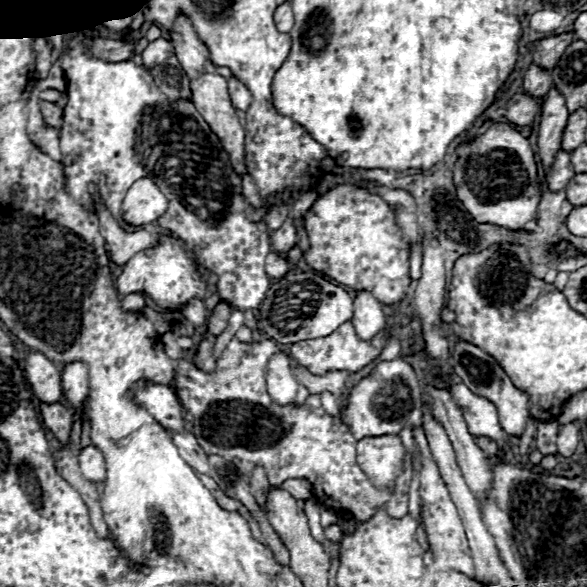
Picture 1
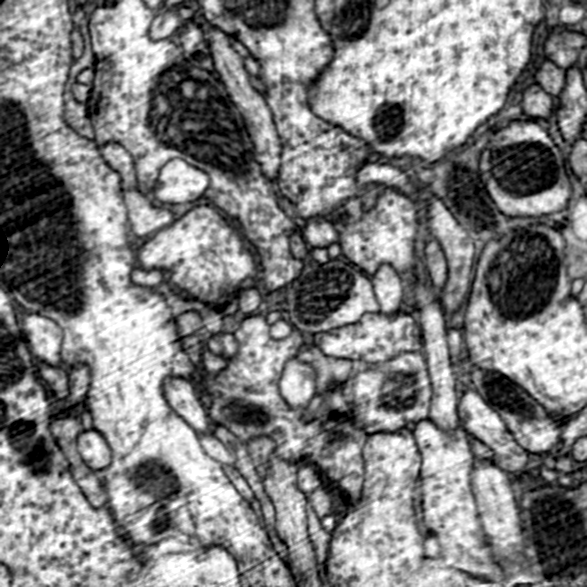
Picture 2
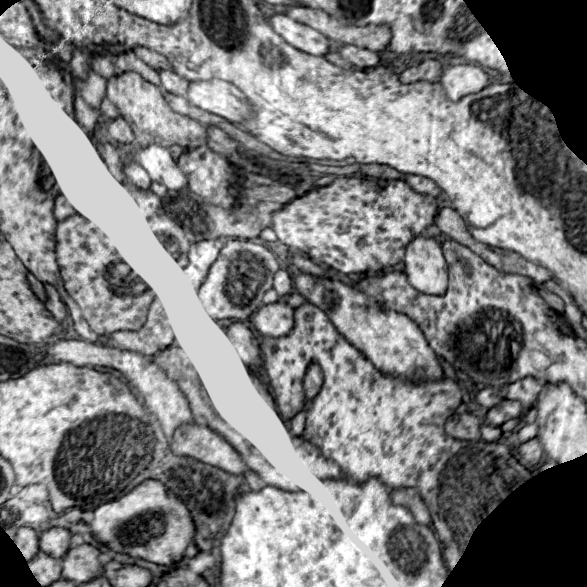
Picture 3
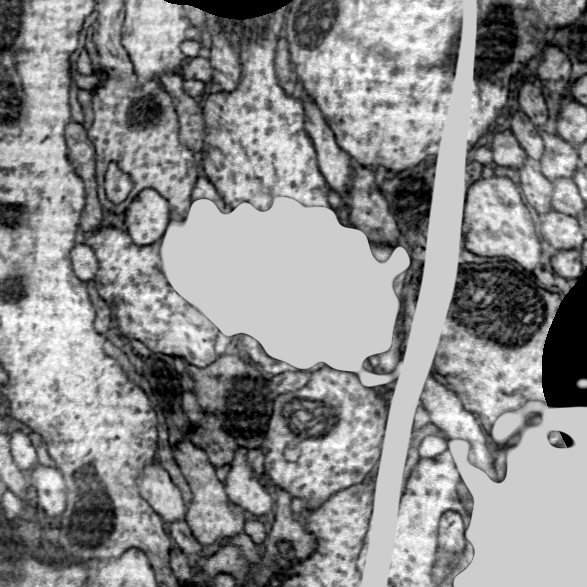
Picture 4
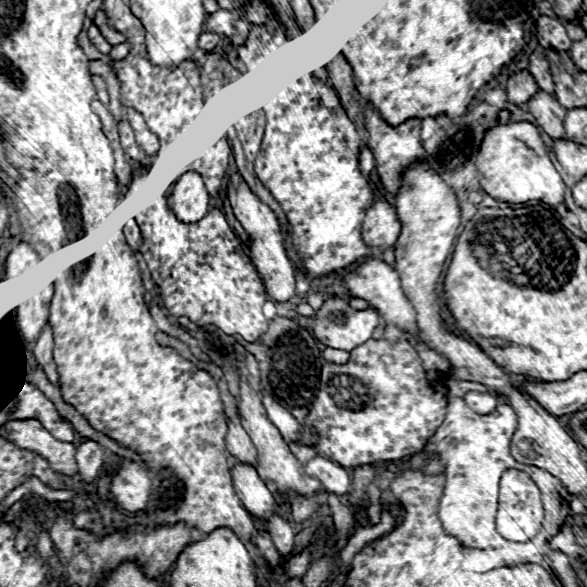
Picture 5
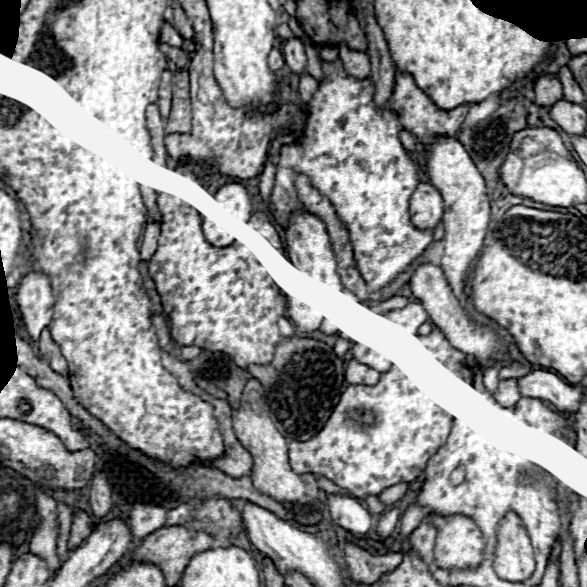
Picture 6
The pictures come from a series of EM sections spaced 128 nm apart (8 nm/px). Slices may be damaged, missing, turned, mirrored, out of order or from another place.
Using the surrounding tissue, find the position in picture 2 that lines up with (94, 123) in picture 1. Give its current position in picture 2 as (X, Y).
(119, 103)

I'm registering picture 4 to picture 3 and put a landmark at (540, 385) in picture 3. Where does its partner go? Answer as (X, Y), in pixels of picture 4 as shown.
(148, 57)

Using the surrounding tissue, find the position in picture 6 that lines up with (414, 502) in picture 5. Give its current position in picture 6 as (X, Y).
(413, 533)

